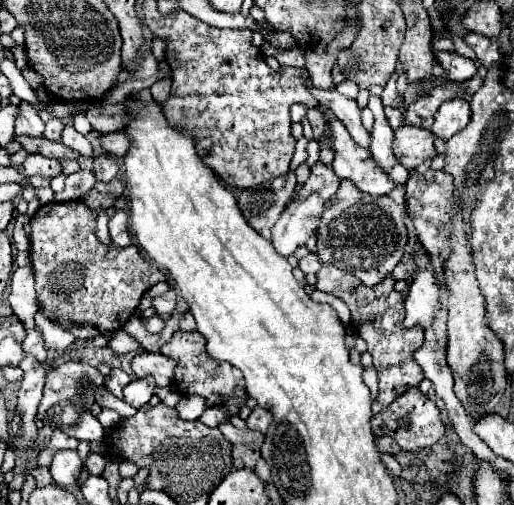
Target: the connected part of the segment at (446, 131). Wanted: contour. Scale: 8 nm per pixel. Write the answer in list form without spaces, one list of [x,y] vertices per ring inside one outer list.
[[[465,98],[447,100],[435,114],[435,124],[433,124],[431,132],[437,138],[449,140],[453,134],[461,132],[467,126],[469,118],[471,118],[471,108]]]

